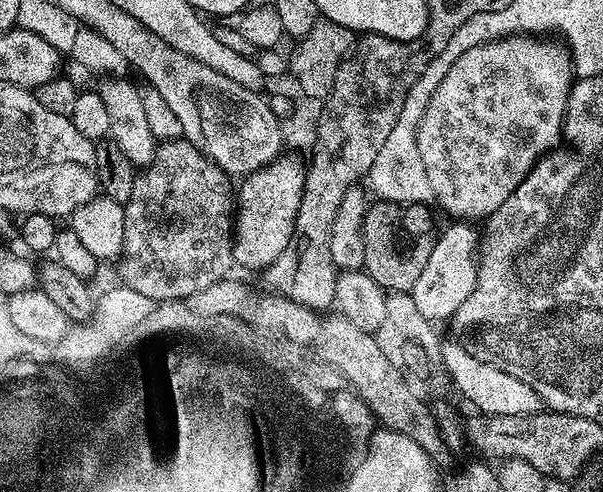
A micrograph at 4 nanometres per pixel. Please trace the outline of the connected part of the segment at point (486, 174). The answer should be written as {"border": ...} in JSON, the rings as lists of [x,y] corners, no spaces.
{"border":[[[513,36],[511,38],[495,38],[493,42],[483,42],[480,46],[470,48],[458,56],[458,60],[454,60],[454,64],[450,64],[450,72],[446,72],[446,76],[442,76],[442,84],[438,84],[438,88],[434,92],[434,96],[430,96],[430,104],[426,104],[426,112],[422,112],[422,120],[418,124],[416,129],[416,139],[418,140],[418,152],[422,158],[422,168],[426,172],[426,180],[430,182],[430,192],[432,193],[435,205],[440,205],[446,213],[449,214],[449,219],[452,220],[476,220],[472,218],[481,218],[481,220],[487,219],[494,211],[500,207],[504,201],[509,198],[514,192],[514,188],[518,188],[518,184],[522,184],[522,180],[526,180],[526,176],[532,173],[532,169],[535,168],[537,162],[540,161],[544,155],[550,153],[552,150],[557,149],[562,142],[562,131],[564,129],[564,114],[568,111],[568,99],[572,96],[572,88],[574,85],[574,71],[572,69],[572,59],[567,51],[561,50],[546,43],[536,42],[535,37],[532,36]]]}

